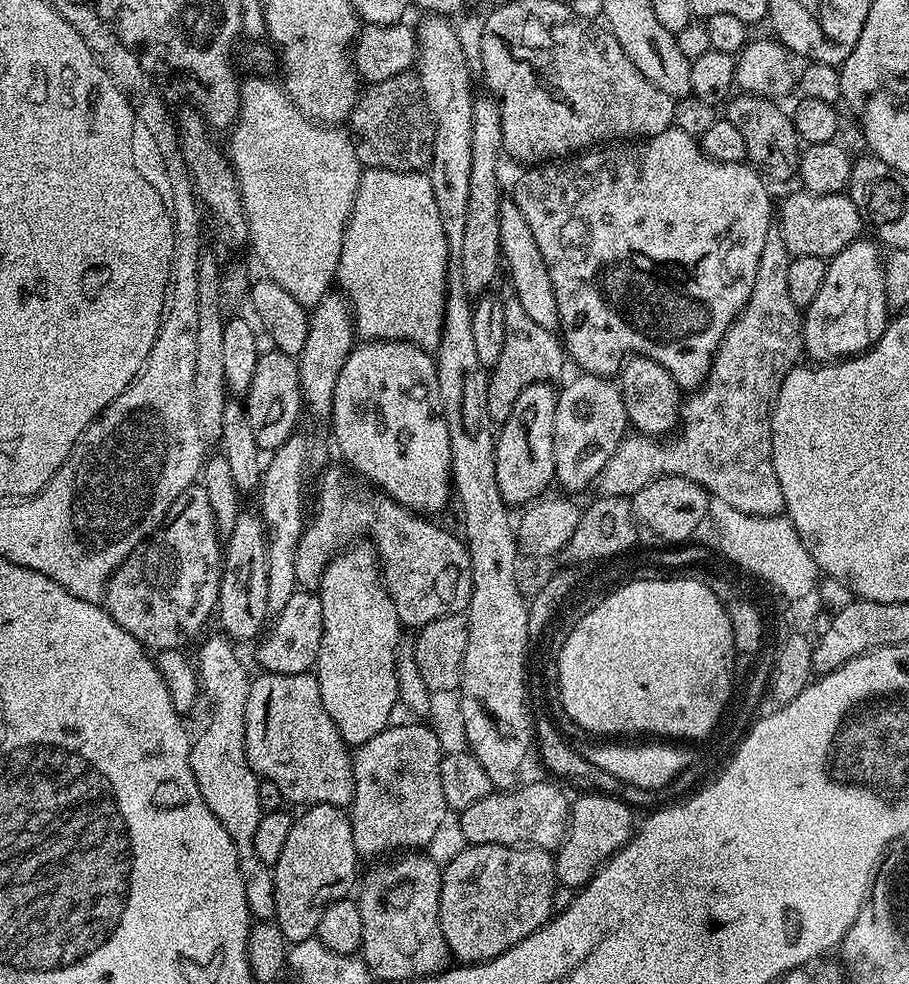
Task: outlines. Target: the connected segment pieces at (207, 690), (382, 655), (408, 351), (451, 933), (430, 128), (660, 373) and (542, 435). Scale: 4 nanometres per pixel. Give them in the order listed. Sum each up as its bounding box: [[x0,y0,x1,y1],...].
[[188,634,275,921],[314,542,402,746],[330,340,452,510],[440,844,556,965],[346,71,435,173],[618,356,682,438],[495,383,557,506]]

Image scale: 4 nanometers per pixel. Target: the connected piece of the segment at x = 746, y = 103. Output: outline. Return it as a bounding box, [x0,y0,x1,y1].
[726,94,802,181]

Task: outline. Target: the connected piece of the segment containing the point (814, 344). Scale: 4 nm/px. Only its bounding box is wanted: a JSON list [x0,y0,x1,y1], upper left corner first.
[803,239,890,362]

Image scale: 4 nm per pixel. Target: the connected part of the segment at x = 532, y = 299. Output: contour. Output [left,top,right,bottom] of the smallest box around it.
[498,198,559,329]

